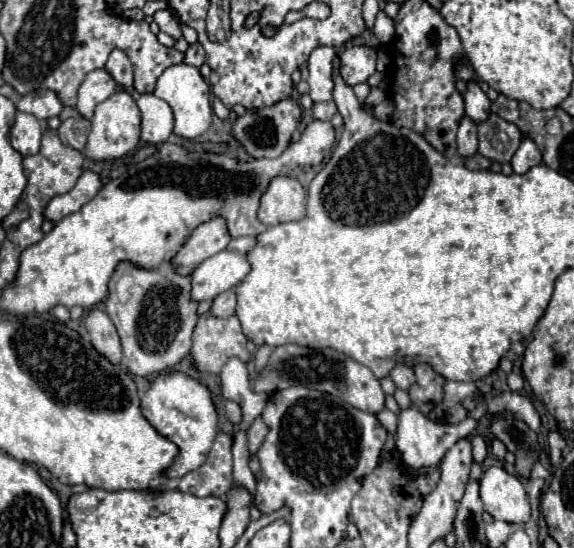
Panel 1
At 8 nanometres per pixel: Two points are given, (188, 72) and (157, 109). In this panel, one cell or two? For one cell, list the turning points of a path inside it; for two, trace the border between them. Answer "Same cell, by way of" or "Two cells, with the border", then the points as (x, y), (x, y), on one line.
Two cells, with the border (154, 94), (156, 95), (156, 97), (159, 97), (160, 99), (167, 101), (168, 105), (170, 105), (170, 107), (172, 108), (175, 119), (173, 135)

